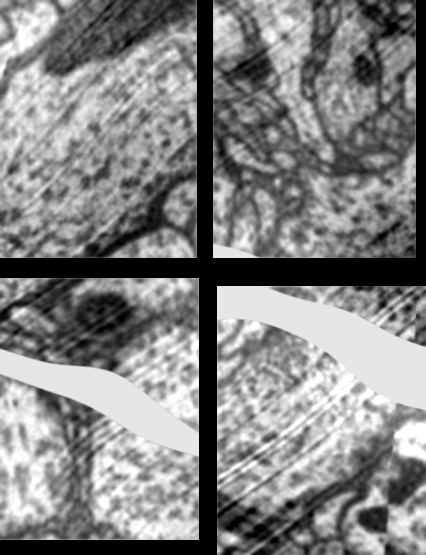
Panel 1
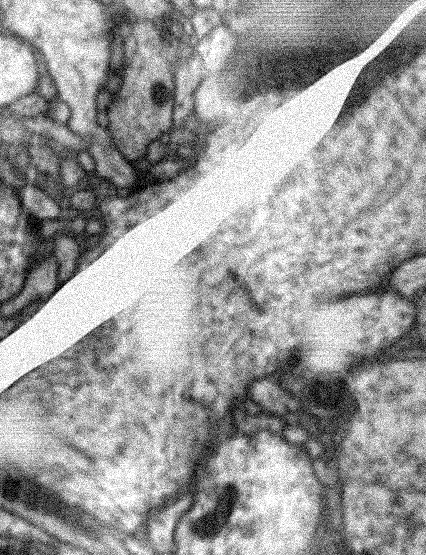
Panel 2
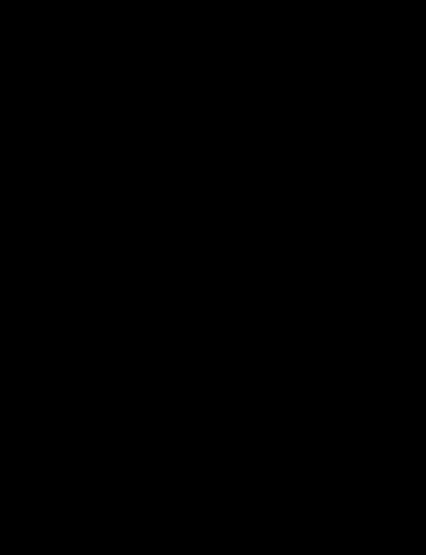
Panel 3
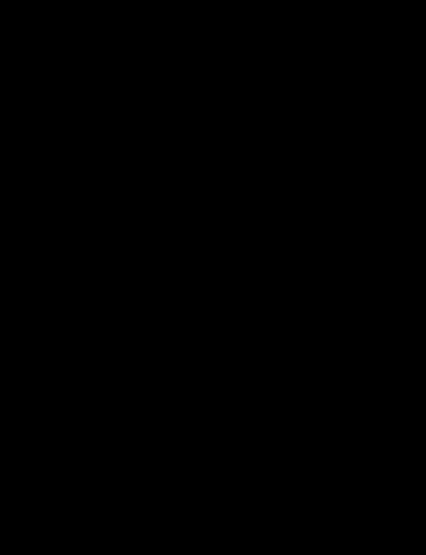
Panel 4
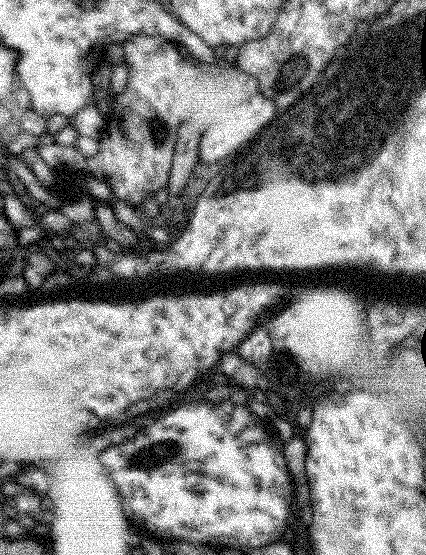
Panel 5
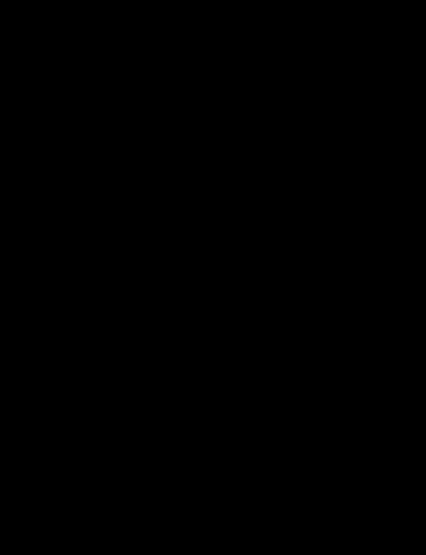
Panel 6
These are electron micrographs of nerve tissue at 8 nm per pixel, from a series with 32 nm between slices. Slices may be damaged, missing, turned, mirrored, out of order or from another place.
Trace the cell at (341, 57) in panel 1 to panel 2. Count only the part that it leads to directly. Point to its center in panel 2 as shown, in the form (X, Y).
(142, 113)

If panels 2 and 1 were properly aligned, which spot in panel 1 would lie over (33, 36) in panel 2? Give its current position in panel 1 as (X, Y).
(242, 1)

